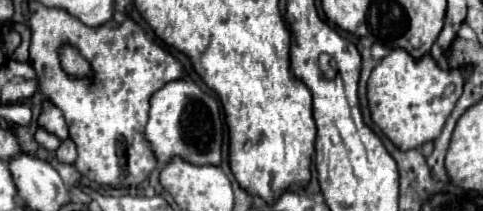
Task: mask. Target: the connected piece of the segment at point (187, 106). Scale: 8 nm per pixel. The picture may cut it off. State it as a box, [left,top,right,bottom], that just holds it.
[144,78,224,166]

